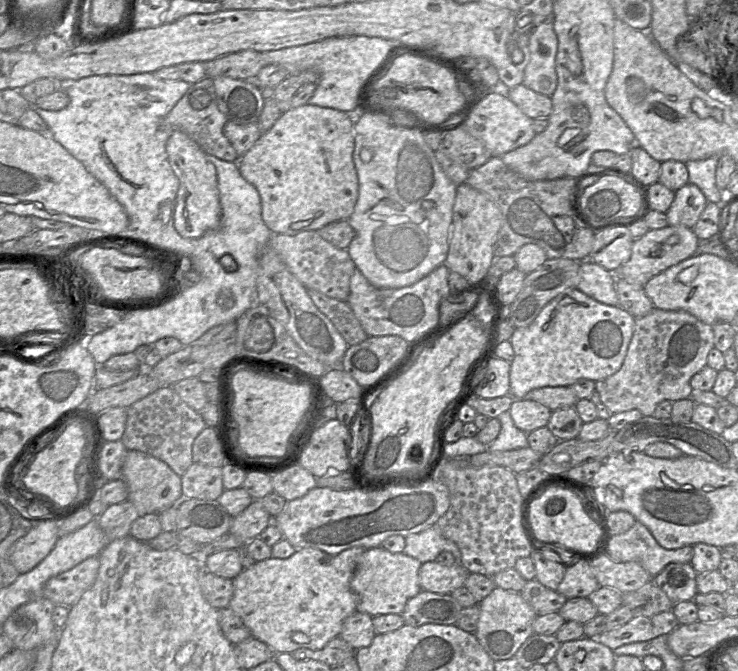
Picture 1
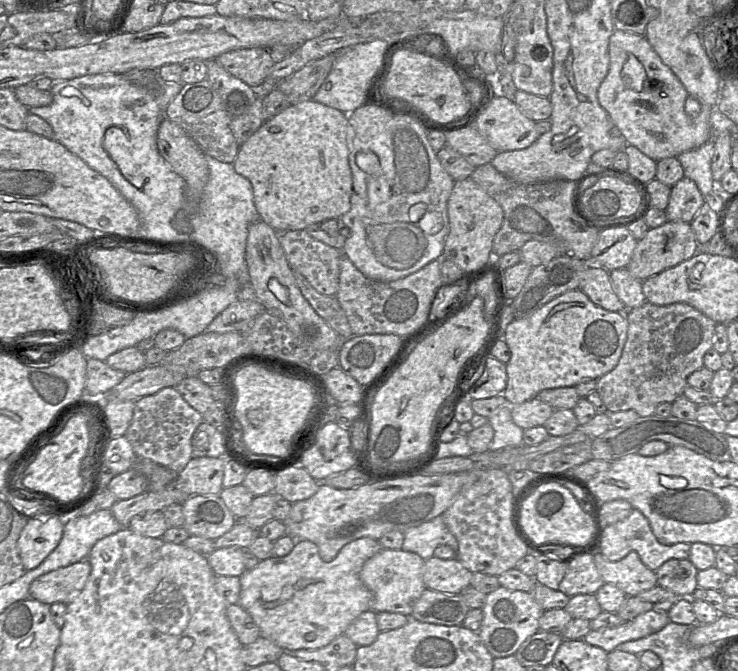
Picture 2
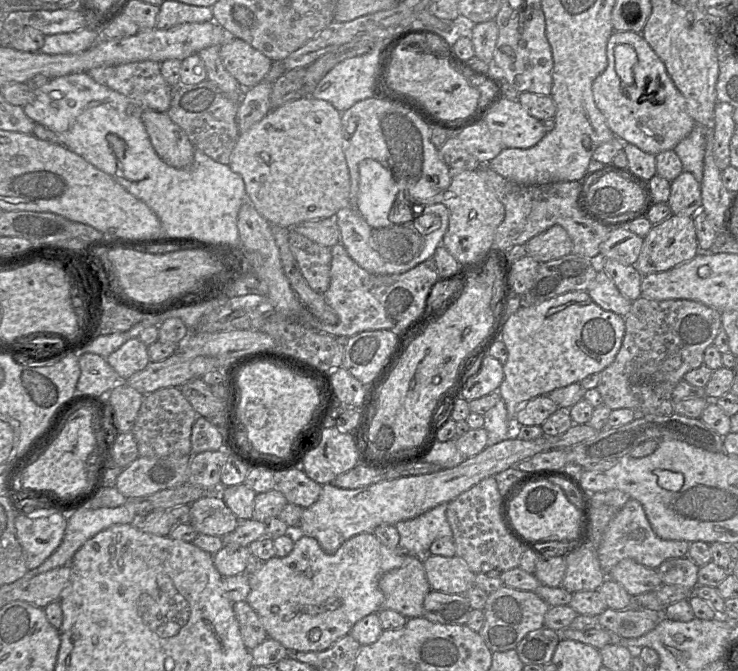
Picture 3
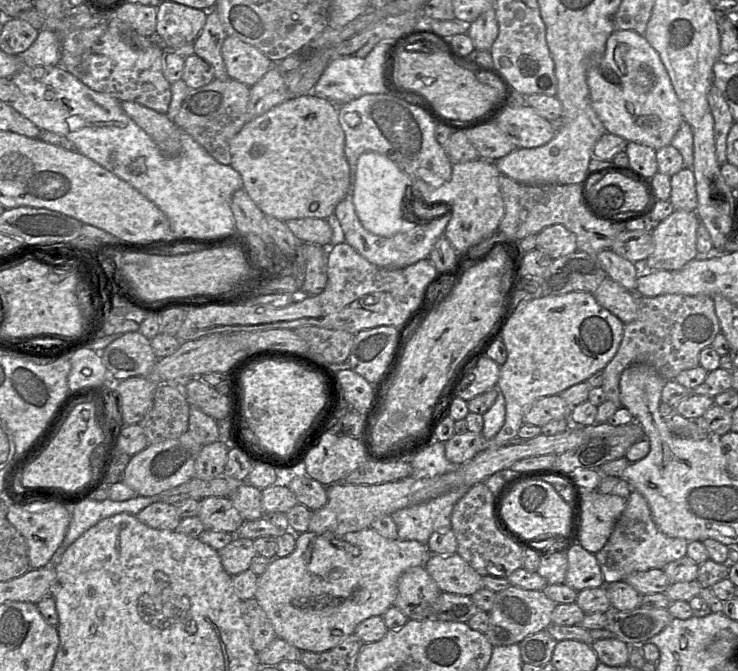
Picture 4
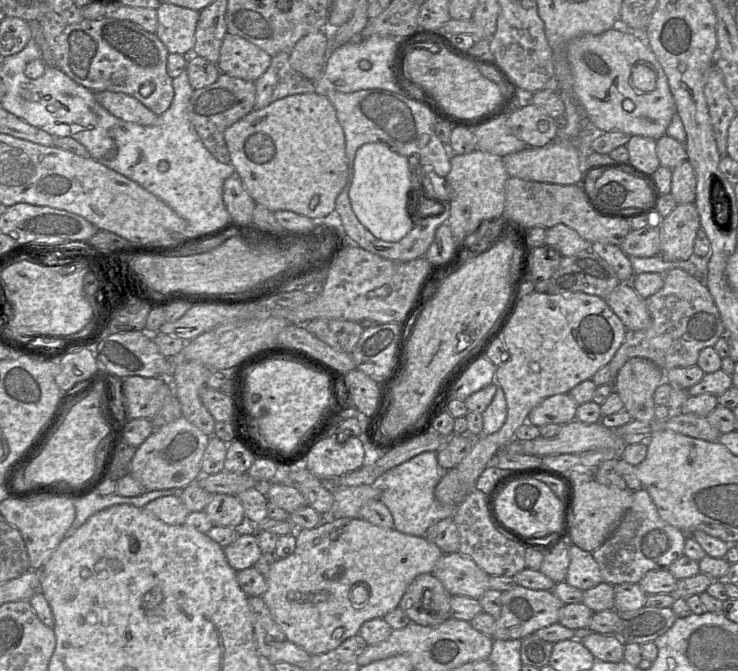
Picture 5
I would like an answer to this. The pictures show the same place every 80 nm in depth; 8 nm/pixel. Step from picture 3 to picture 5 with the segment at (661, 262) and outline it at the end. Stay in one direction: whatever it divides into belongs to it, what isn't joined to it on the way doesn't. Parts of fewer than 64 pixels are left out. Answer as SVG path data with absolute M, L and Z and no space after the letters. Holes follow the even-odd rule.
M694 203L678 204L665 218L660 219L660 255L667 261L694 259L694 241L700 229L700 218Z

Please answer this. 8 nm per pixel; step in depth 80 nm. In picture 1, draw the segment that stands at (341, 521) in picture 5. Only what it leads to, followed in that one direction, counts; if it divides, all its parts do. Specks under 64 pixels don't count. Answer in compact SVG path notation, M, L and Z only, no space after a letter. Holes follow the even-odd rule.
M353 547L330 557L320 549L302 548L286 559L271 557L258 561L233 579L234 593L229 607L243 620L252 637L267 644L275 654L298 649L321 650L330 640L340 636L344 620L357 611L350 581L365 550Z

